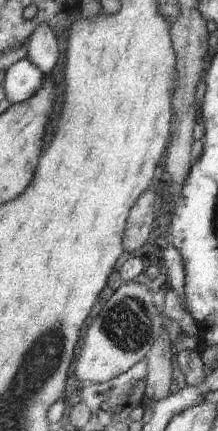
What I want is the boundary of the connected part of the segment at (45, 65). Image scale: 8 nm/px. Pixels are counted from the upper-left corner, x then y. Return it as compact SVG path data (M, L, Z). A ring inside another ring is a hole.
M42 23L26 43L27 59L46 76L53 73L60 56L61 41L49 24Z

